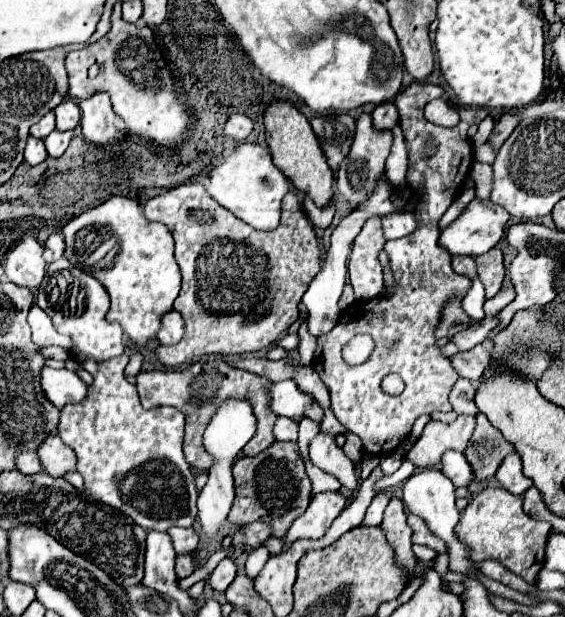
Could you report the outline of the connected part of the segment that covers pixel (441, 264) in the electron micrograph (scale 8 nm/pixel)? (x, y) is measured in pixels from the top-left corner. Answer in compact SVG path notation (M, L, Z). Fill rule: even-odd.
M413 81L395 97L399 125L405 133L405 145L409 153L407 185L417 193L417 203L413 207L417 229L407 237L385 243L395 287L391 291L385 289L385 293L369 301L355 301L341 313L337 325L327 335L317 339L317 361L313 367L331 393L331 411L351 433L361 439L363 451L377 457L393 453L409 437L419 415L451 411L449 391L459 379L457 371L451 367L451 361L441 355L433 333L439 325L439 315L445 301L455 293L465 295L471 287L471 279L457 275L449 265L449 253L439 247L439 219L461 191L463 179L467 179L471 173L473 143L467 135L467 129L473 123L479 125L487 117L487 109L463 107L459 109L461 121L457 127L439 127L423 117L423 109L431 99L439 99L443 95L445 91L437 85ZM427 137L431 137L437 145L437 153L431 159L423 159L421 153L421 145ZM357 333L369 333L375 341L375 349L365 363L347 365L341 357L341 349ZM389 373L399 373L405 381L405 391L399 397L391 397L381 389L381 381Z

